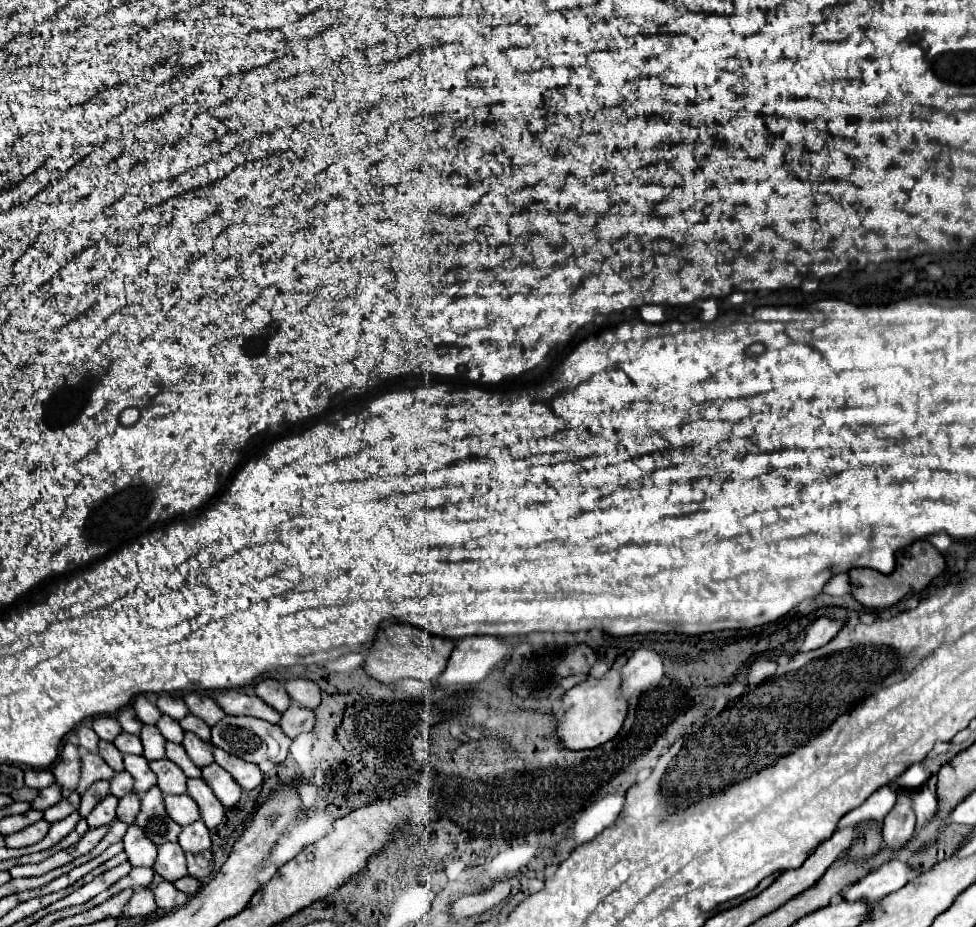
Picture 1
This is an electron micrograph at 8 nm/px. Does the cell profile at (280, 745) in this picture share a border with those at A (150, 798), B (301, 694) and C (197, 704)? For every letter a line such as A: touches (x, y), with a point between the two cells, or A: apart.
A: apart
B: apart
C: touches (218, 722)

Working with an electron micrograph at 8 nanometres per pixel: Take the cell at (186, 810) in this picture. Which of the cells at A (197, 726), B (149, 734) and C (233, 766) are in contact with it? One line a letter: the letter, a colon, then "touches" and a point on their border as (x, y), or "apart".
A: apart
B: apart
C: apart

